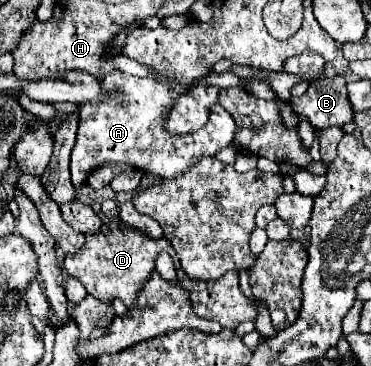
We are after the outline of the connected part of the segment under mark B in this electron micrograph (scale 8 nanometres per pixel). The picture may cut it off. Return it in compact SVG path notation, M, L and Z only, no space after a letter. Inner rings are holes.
M339 75L313 81L303 97L291 99L291 107L297 115L307 115L315 129L345 125L353 119L345 79Z

